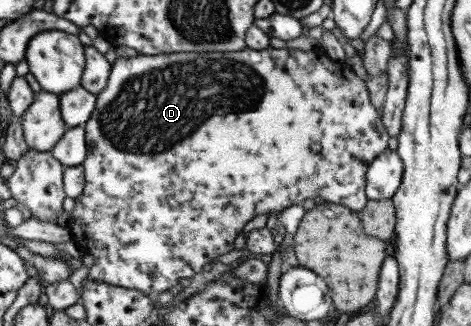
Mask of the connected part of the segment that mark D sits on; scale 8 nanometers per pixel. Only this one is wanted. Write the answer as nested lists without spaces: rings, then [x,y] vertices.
[[[268,47],[264,50],[250,50],[245,48],[243,50],[237,50],[235,52],[203,52],[203,53],[172,53],[163,55],[137,55],[134,58],[122,58],[120,57],[115,64],[112,64],[111,74],[108,80],[108,85],[103,92],[98,94],[98,101],[96,102],[96,110],[93,112],[92,118],[86,123],[86,139],[89,152],[85,162],[84,171],[86,174],[86,185],[81,196],[75,199],[75,207],[70,213],[70,221],[67,226],[71,229],[73,241],[81,247],[84,252],[92,254],[95,260],[95,264],[89,269],[88,275],[90,279],[96,281],[108,282],[115,286],[122,286],[131,290],[140,290],[145,294],[155,296],[159,292],[165,292],[169,288],[172,288],[180,278],[190,279],[194,274],[201,272],[201,267],[205,264],[211,263],[213,259],[217,259],[225,252],[233,249],[233,240],[240,233],[241,228],[246,222],[249,222],[254,216],[259,214],[267,214],[268,212],[280,212],[287,206],[293,206],[293,204],[300,204],[307,198],[315,198],[315,196],[321,196],[326,202],[331,202],[337,205],[346,206],[349,210],[353,210],[358,213],[368,201],[365,196],[365,173],[368,164],[378,155],[387,149],[387,140],[389,140],[388,134],[385,132],[385,128],[382,124],[382,115],[379,115],[375,111],[375,107],[371,106],[368,101],[368,92],[366,84],[363,80],[359,79],[348,64],[339,61],[329,60],[326,58],[324,52],[320,49],[312,51],[305,50],[293,50],[289,48],[275,48]]]

